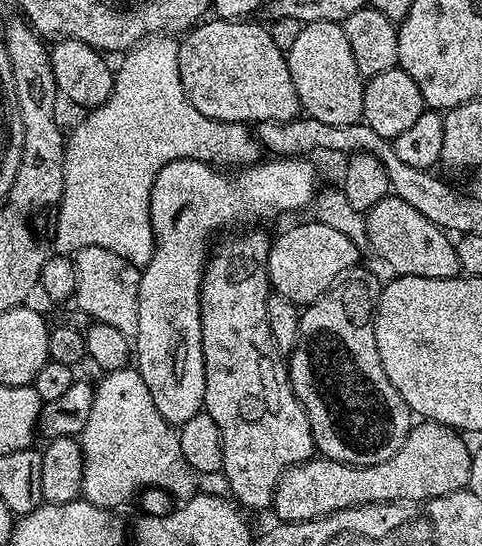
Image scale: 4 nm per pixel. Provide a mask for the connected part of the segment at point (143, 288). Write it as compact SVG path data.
M270 157L243 166L233 173L202 163L199 159L172 161L164 165L164 169L156 173L156 181L152 181L150 220L154 230L154 256L146 267L141 268L139 277L139 331L131 339L108 324L94 321L85 331L86 359L94 362L99 372L118 371L131 362L130 344L134 344L138 350L136 370L144 377L144 385L148 385L148 393L152 393L152 405L160 409L160 417L172 425L181 425L188 421L188 417L196 417L196 413L204 407L202 398L206 384L198 291L202 287L202 274L206 271L206 261L212 251L210 238L221 227L234 227L237 223L258 225L261 219L274 219L285 211L309 208L320 187L318 171L309 162L311 160L306 157Z

